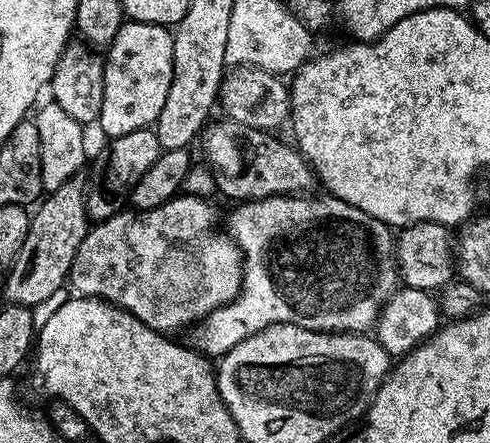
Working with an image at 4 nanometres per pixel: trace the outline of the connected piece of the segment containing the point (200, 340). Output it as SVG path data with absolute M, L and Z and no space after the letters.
M285 194L284 196L261 198L255 202L244 202L233 207L235 210L230 214L228 233L234 239L239 250L242 251L242 287L231 302L213 310L211 314L206 315L201 322L197 323L189 331L189 334L191 333L191 340L189 339L189 341L192 343L193 349L197 350L198 353L205 354L211 360L221 359L223 354L228 353L232 348L236 348L236 344L240 344L240 340L248 340L248 336L252 336L272 324L284 324L287 322L309 330L360 334L369 331L369 326L371 329L377 323L378 313L382 311L382 306L400 286L398 259L394 257L395 231L391 227L385 226L380 220L368 216L368 212L360 212L360 208L352 208L352 204L348 204L344 200L333 196L325 196L326 198L314 197Z

